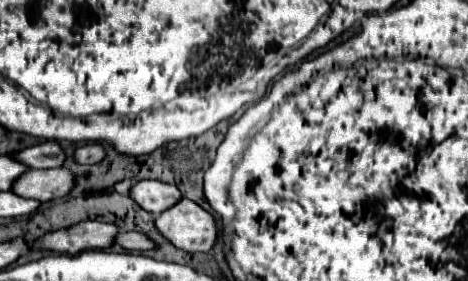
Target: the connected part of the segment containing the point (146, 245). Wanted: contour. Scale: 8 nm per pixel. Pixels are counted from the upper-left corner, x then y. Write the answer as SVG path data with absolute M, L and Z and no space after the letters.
M119 232L115 236L113 244L121 246L125 250L137 250L137 252L153 248L153 242L145 234L141 234L141 232Z

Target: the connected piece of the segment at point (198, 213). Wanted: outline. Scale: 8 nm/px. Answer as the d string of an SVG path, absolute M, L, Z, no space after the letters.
M187 198L161 212L155 218L155 228L165 240L185 252L209 252L217 234L213 216Z

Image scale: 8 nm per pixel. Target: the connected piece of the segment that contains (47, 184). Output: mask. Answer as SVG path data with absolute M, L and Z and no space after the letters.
M67 168L27 170L11 186L13 194L39 202L61 198L71 188L73 188L73 174Z

